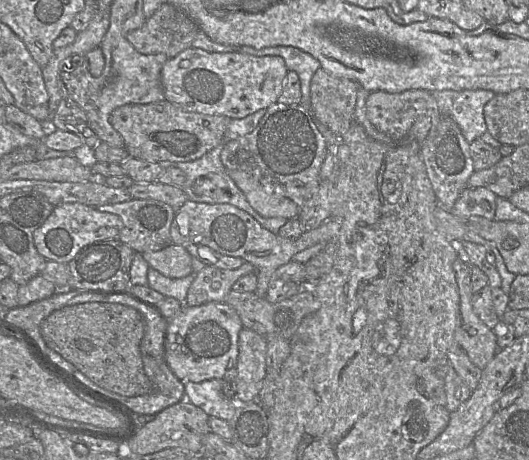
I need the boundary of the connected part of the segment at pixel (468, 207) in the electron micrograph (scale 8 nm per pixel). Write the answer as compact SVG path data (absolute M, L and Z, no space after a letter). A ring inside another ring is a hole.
M485 187L465 188L451 212L462 218L480 216L488 220L495 220L496 199L497 196ZM482 201L489 202L490 210L487 211L482 208Z

